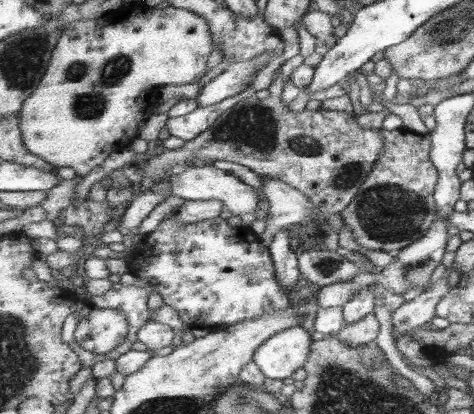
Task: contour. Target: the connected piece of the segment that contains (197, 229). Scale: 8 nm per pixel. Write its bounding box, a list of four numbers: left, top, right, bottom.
[62,216,292,368]

